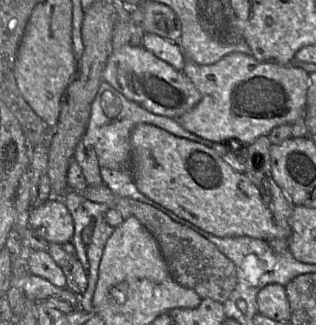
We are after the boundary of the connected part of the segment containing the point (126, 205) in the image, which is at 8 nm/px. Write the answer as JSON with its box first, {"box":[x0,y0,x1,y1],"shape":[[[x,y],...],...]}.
{"box":[76,183,237,304],"shape":[[[104,183],[100,186],[88,185],[82,192],[76,193],[90,201],[104,203],[110,209],[117,210],[124,220],[131,216],[137,218],[156,239],[173,279],[179,285],[194,290],[201,299],[209,298],[224,304],[235,289],[237,275],[234,263],[221,253],[214,244],[193,230],[174,221],[165,213],[141,201],[119,196]]]}

